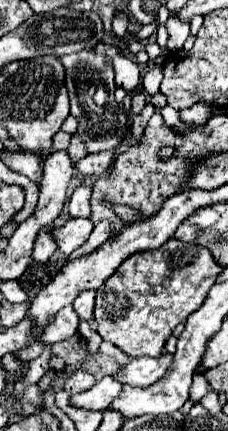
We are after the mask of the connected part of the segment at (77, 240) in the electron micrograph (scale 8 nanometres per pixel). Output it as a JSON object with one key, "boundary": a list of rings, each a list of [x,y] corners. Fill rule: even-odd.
{"boundary":[[[71,219],[65,223],[65,227],[61,227],[61,229],[51,227],[49,231],[53,233],[59,249],[65,255],[71,255],[77,247],[81,247],[89,239],[89,235],[93,231],[93,223],[91,223],[91,219]]]}

